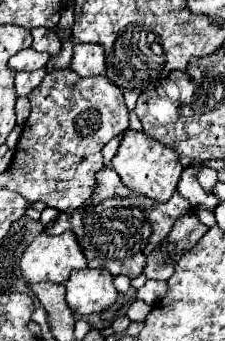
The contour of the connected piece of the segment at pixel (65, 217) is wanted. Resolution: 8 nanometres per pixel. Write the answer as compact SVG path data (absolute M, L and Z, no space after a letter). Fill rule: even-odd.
M101 168L95 176L93 196L87 202L83 202L83 206L75 212L61 212L45 228L45 232L49 236L57 236L65 230L71 230L77 236L79 246L83 248L89 268L107 268L113 276L125 274L129 278L135 278L143 272L143 266L147 264L147 256L151 254L151 250L155 250L155 246L159 246L159 242L167 238L177 218L191 212L193 210L189 202L183 200L183 196L177 192L171 196L169 202L155 202L123 186L115 170Z

